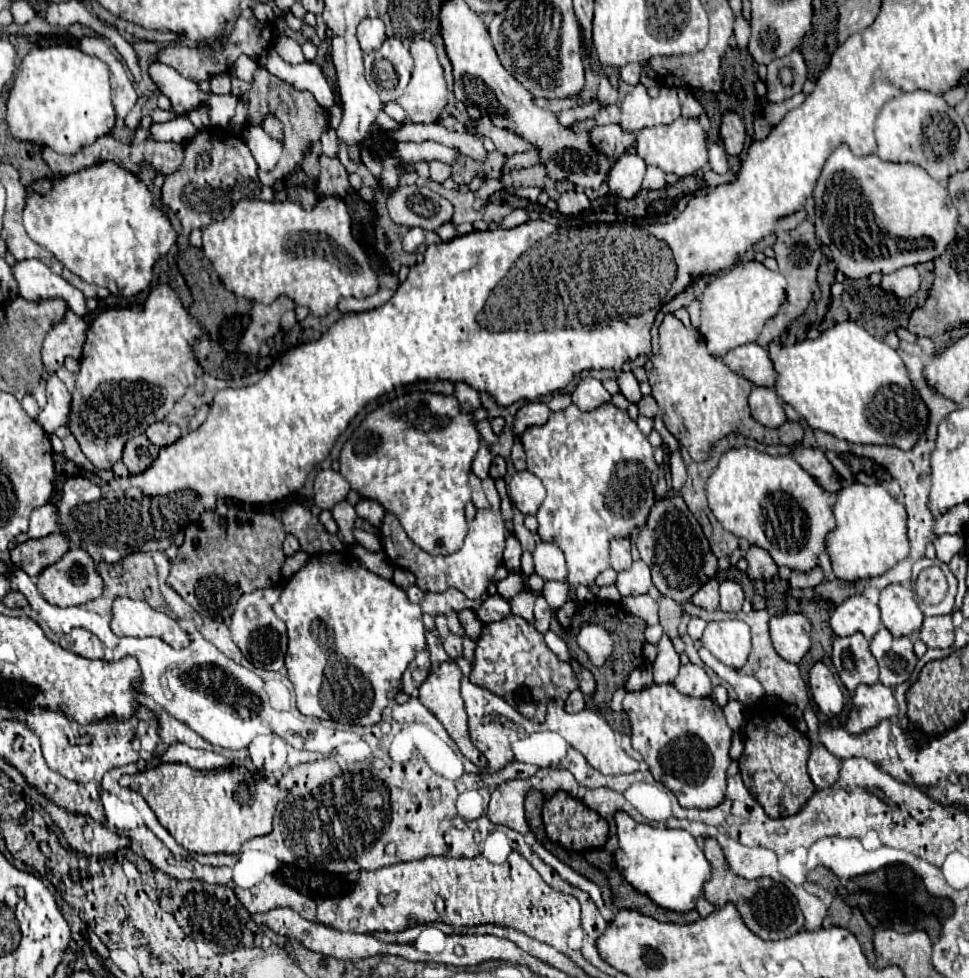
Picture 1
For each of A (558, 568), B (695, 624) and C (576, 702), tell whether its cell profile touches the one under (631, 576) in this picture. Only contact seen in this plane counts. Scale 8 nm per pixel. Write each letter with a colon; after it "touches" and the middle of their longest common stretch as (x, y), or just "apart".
A: apart
B: apart
C: apart

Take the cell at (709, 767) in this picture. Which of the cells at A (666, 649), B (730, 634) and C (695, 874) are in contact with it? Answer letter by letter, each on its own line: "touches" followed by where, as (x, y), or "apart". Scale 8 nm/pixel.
A: touches (663, 683)
B: apart
C: apart

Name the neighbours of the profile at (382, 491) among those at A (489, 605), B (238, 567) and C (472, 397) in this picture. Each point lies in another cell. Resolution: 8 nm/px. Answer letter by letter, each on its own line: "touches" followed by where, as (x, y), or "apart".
A: apart
B: apart
C: touches (460, 406)

